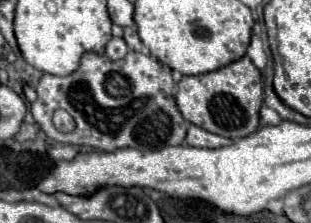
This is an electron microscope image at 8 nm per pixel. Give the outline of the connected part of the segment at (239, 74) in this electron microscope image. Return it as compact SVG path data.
M241 57L239 61L233 61L227 67L221 67L207 75L183 77L177 83L175 99L181 115L189 123L229 139L247 137L259 127L259 109L263 105L261 75L249 57Z

